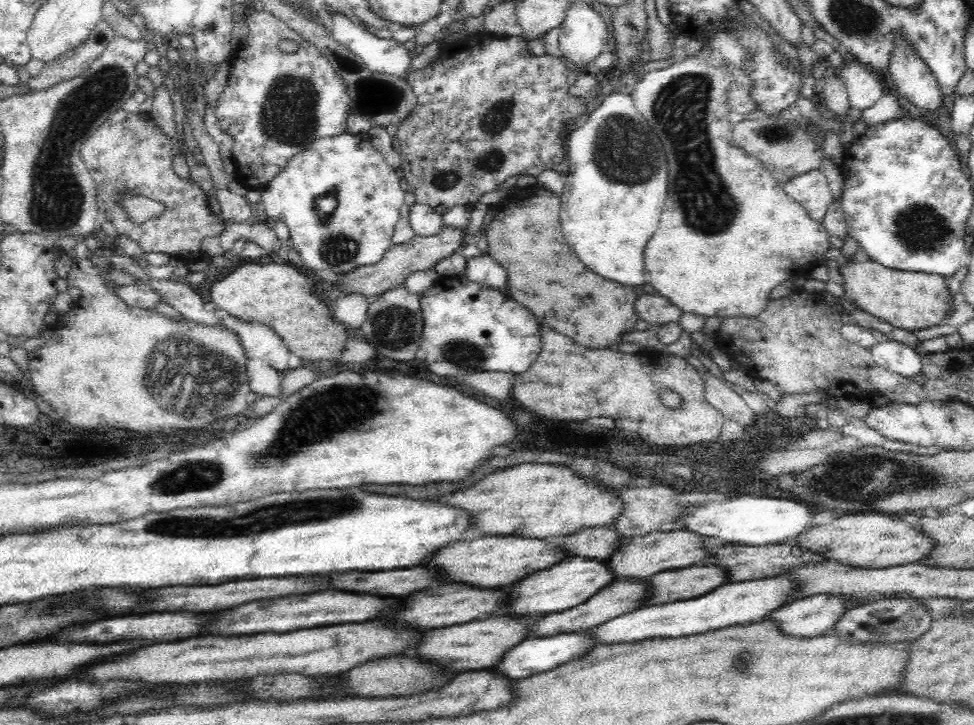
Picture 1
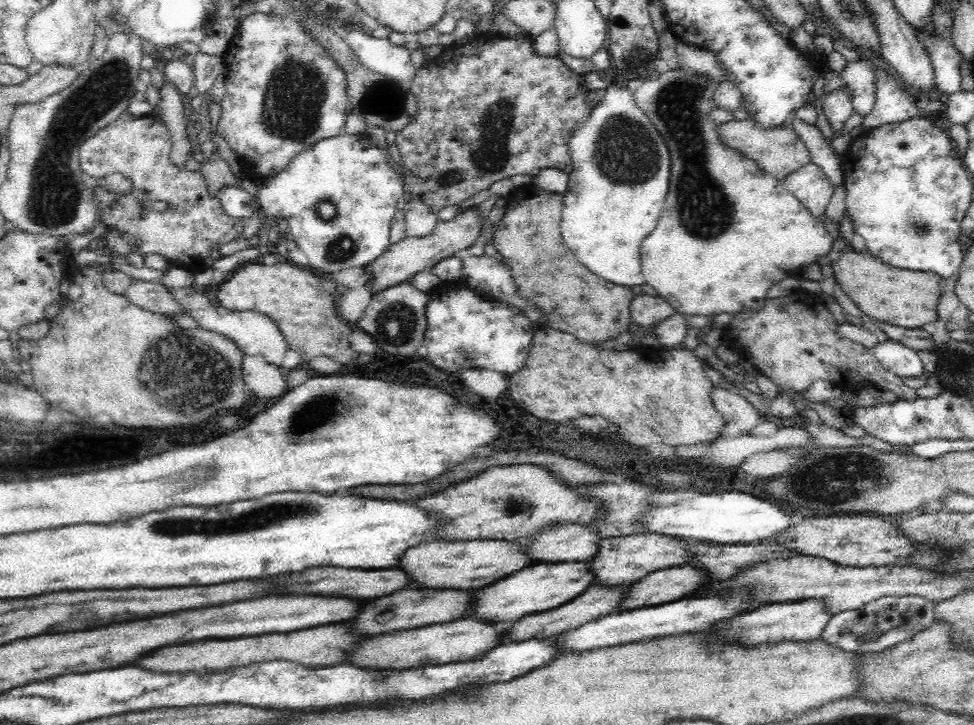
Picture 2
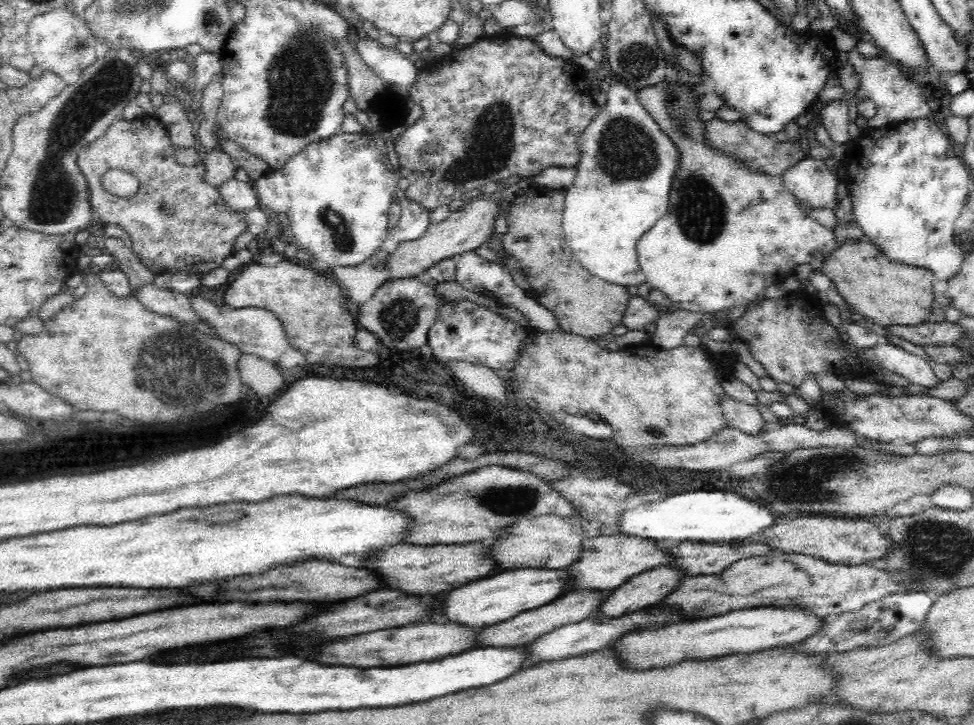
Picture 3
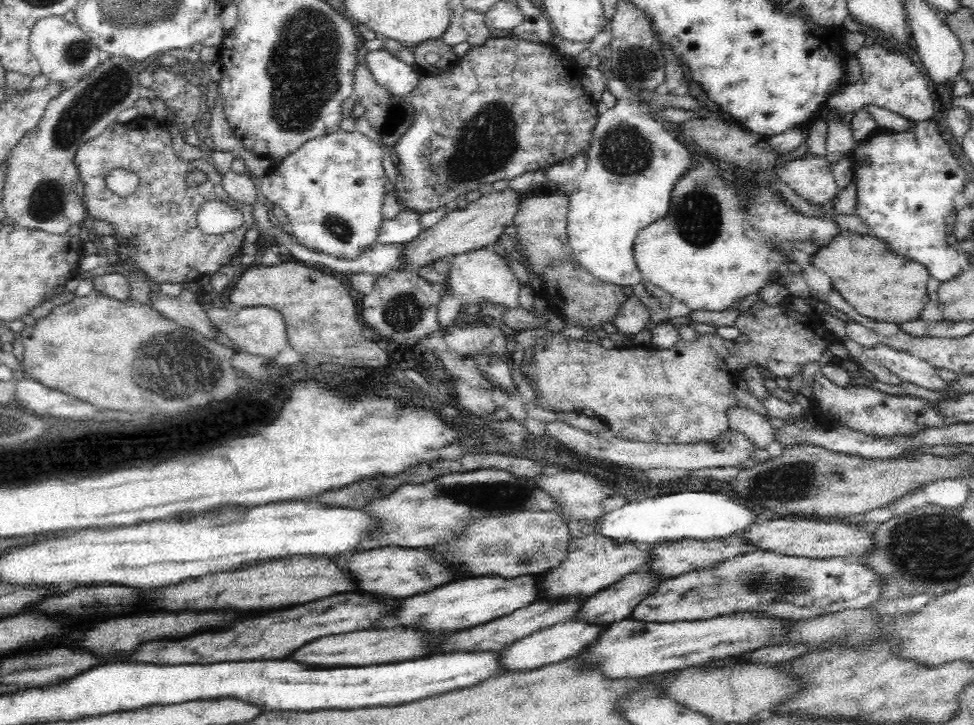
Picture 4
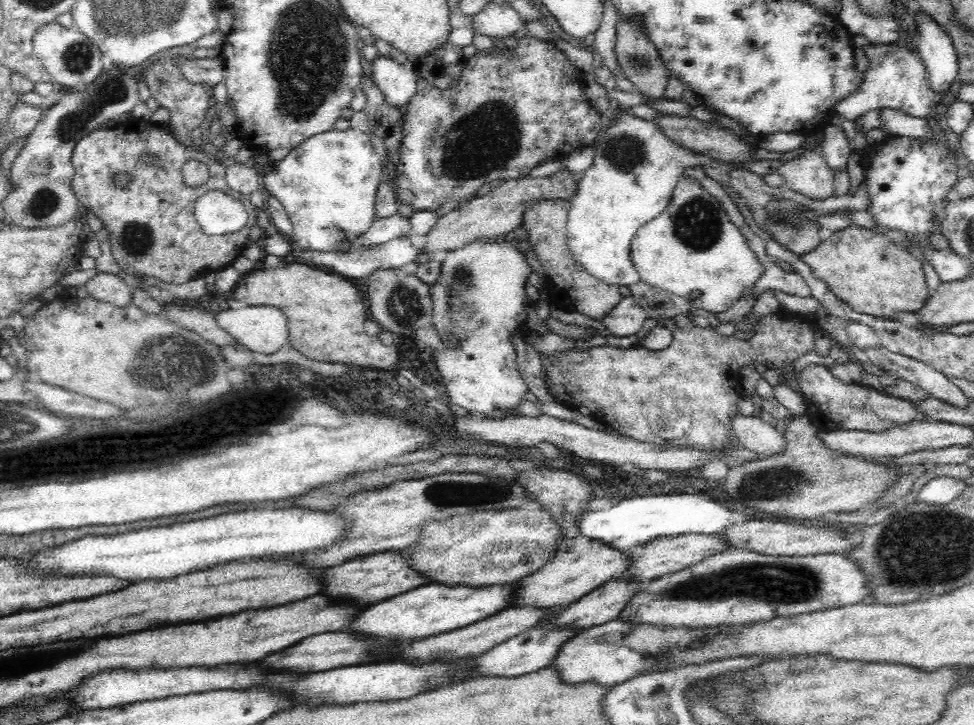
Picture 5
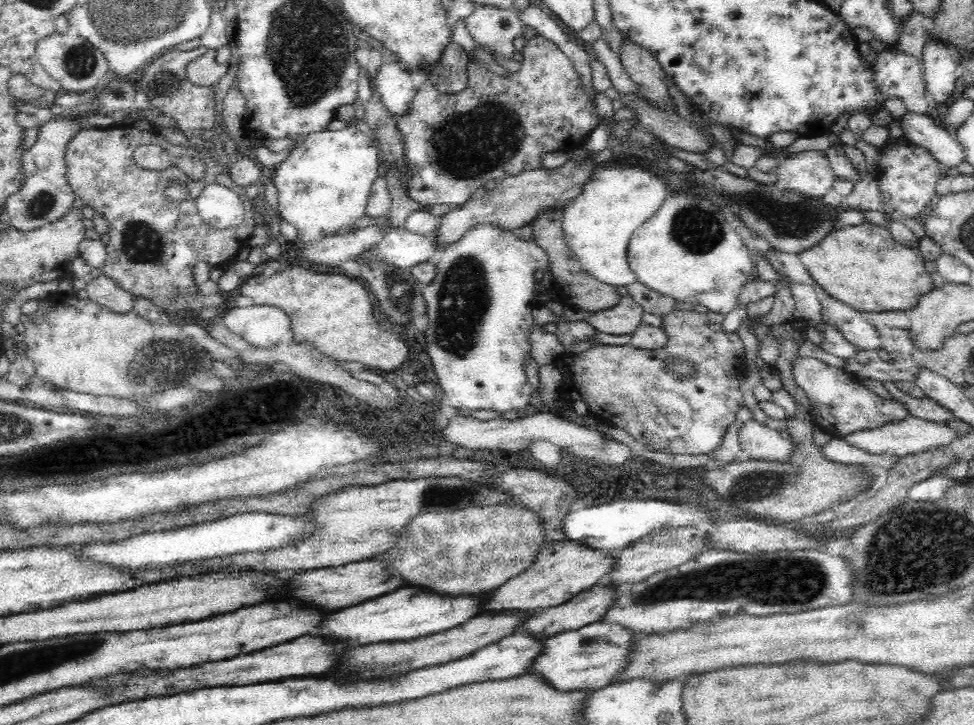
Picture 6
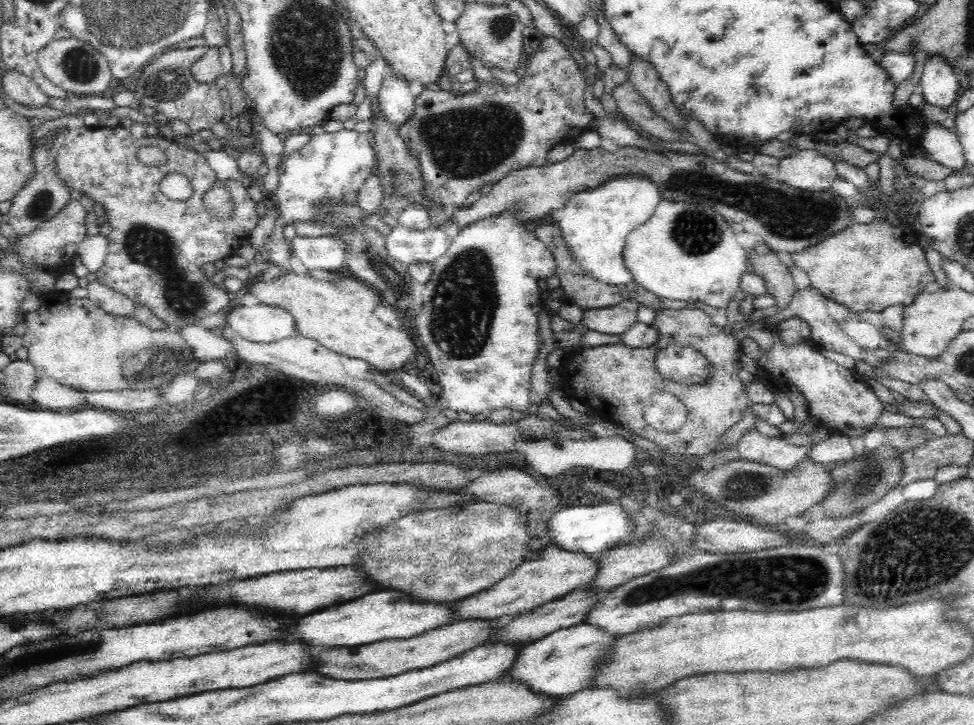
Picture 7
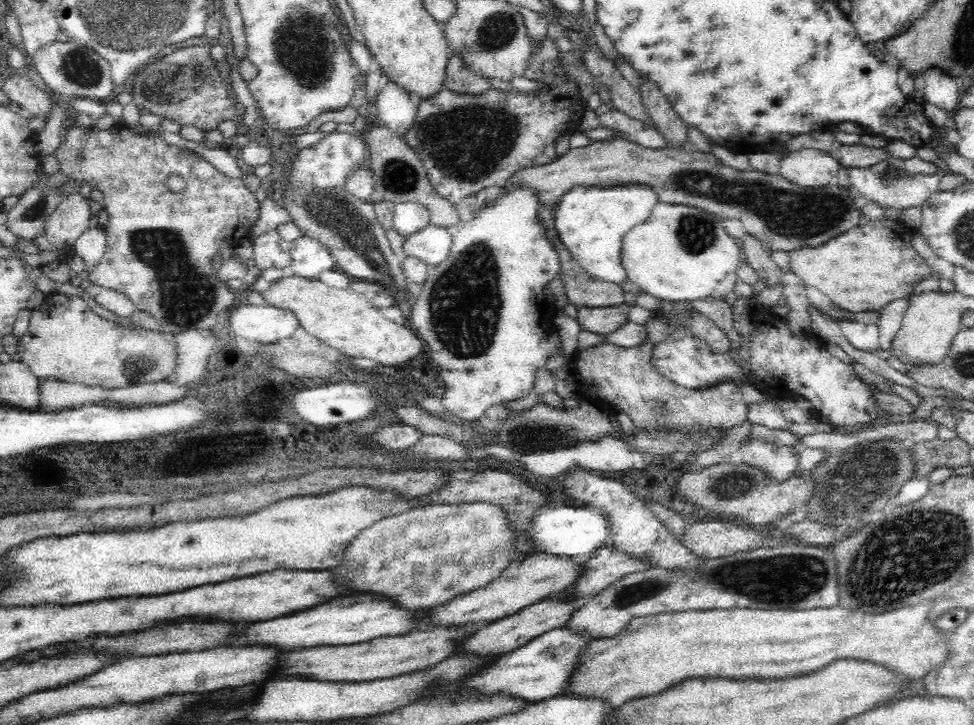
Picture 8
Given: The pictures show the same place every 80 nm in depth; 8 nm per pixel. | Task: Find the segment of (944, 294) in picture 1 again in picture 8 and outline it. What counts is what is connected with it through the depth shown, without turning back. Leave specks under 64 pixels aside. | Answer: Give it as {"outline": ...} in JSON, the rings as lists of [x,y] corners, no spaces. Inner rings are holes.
{"outline":[[[893,220],[864,221],[861,226],[852,228],[832,238],[816,248],[802,247],[787,252],[789,268],[806,286],[817,288],[838,308],[853,313],[882,310],[889,302],[905,297],[926,278],[932,277],[932,269],[926,260],[918,256],[910,246],[908,228],[895,224]]]}

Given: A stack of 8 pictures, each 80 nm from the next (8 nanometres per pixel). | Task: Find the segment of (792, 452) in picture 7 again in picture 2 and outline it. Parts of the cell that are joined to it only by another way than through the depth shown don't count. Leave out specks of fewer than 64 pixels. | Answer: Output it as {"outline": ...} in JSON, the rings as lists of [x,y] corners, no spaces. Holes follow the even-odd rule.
{"outline":[[[712,386],[711,401],[725,418],[725,422],[736,422],[740,430],[746,434],[761,421],[754,405],[734,390]]]}

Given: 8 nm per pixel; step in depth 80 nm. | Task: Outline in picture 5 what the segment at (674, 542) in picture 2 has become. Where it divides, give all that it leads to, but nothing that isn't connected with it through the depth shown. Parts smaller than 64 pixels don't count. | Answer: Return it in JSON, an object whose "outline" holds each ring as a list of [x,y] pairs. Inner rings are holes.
{"outline":[[[576,536],[558,540],[553,548],[554,556],[540,566],[534,574],[512,583],[507,606],[514,608],[559,609],[576,602],[598,586],[617,579],[628,566],[628,553],[620,553],[596,540]]]}

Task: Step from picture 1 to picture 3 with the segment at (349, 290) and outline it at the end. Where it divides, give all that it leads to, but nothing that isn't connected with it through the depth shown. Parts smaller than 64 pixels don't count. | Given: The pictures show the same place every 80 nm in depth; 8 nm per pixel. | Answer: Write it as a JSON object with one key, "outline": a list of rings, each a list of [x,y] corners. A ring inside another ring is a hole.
{"outline":[[[474,198],[468,201],[459,211],[448,216],[443,222],[432,223],[425,233],[408,242],[398,242],[395,250],[380,264],[380,269],[388,271],[384,280],[404,277],[423,277],[425,272],[444,259],[452,259],[465,251],[474,251],[478,246],[485,245],[485,240],[494,232],[494,218],[500,212],[497,202]]]}

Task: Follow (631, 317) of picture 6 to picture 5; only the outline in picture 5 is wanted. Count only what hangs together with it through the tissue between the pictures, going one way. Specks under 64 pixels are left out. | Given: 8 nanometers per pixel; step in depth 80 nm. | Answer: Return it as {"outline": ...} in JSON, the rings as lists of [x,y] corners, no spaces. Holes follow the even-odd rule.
{"outline":[[[625,296],[607,315],[601,318],[601,321],[604,328],[613,334],[615,340],[617,336],[630,336],[640,332],[647,317],[645,310],[635,301],[634,297]]]}

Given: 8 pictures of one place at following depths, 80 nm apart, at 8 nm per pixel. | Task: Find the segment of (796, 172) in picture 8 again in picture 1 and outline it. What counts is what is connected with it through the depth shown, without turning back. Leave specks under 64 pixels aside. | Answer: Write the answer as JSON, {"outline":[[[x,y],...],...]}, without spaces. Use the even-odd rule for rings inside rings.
{"outline":[[[812,170],[783,183],[790,198],[800,203],[815,222],[822,223],[832,203],[832,193],[823,170]]]}

